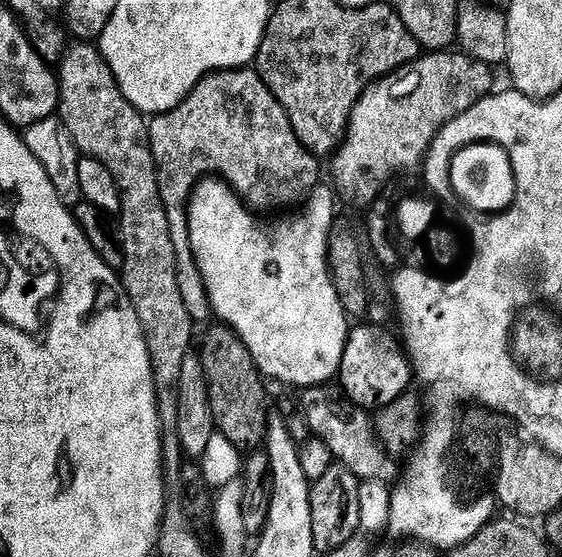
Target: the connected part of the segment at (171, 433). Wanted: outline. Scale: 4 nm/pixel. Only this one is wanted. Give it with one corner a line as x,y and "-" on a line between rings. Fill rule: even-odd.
81,39
76,43
70,44
66,48
61,60
56,62
55,76
57,78
57,108
55,110
56,116
61,118
61,125
67,131
67,135
73,141
74,147
77,148
78,154
97,159
99,163
103,163
103,167
107,167
107,171
111,171
111,175
117,184
119,191
119,199
121,200
121,207
119,210
119,218
121,217
121,229
119,225
119,253
121,261
121,269
119,265
119,276
125,294
129,297
129,302
133,304
133,309
137,313
137,318
141,320
141,329
145,333
145,342
147,343
147,351
149,352
149,362
153,368
153,383
157,391
157,417
161,421
161,472
169,469
169,481
173,481
173,477
179,476
183,473
183,454
181,451
181,444
179,443
179,399
177,398
177,381
181,377
181,366
186,364
187,357
185,352
189,349
189,340
193,337
193,328
195,322
192,317
187,315
187,307
183,307
183,295
179,295
179,283
177,282
177,264
175,263
175,247
171,243
171,235
169,234
169,224
167,223
167,215
163,207
163,199
159,195
159,183
157,182
157,172
155,171
155,159
151,155
151,147
149,146
149,126
146,118
143,116
140,109
135,108
129,100
123,95
123,91
117,85
115,75
111,71
111,67
107,63
107,59
101,53
100,48
96,44
90,43
88,40

